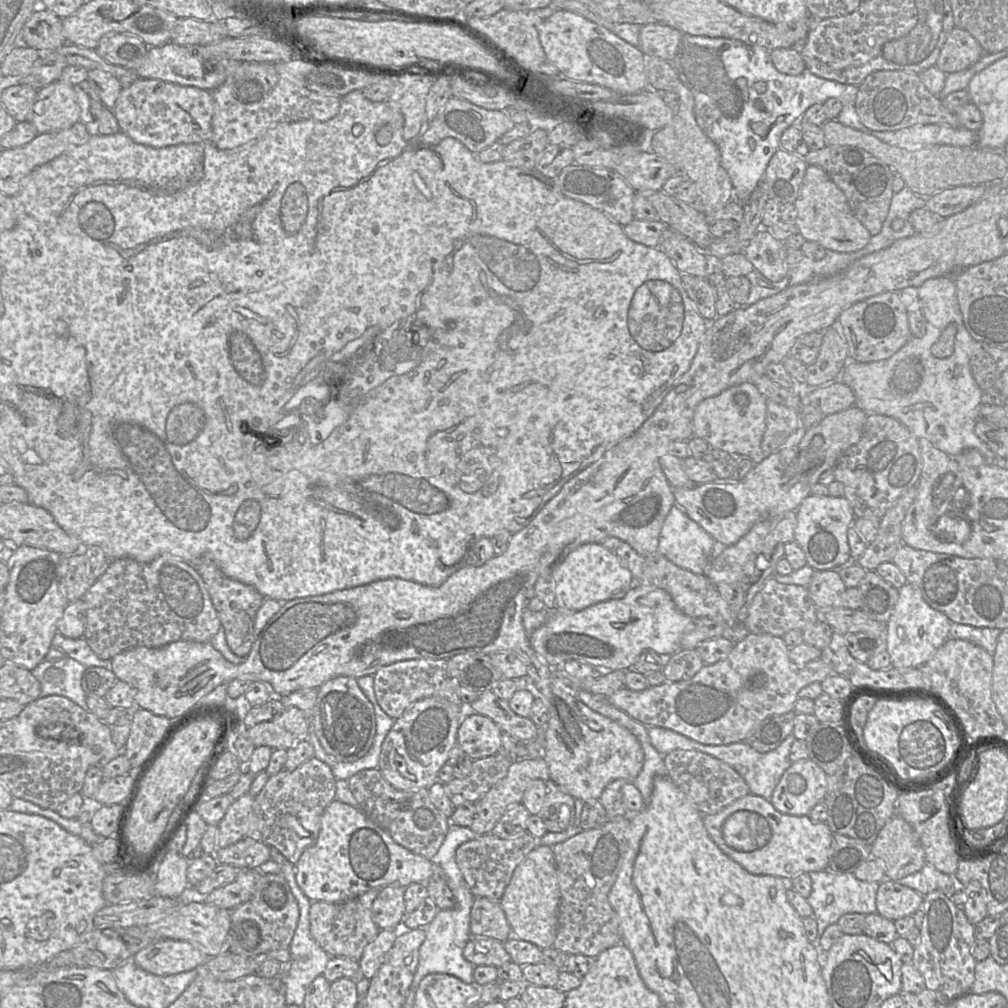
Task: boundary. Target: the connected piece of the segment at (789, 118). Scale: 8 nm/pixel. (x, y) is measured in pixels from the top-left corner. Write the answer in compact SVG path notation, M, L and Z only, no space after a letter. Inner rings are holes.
M683 34L678 51L669 62L675 69L680 81L692 93L695 120L700 129L718 147L721 165L732 182L734 199L741 203L748 200L754 189L763 180L771 157L781 148L780 139L783 132L791 125L798 124L799 119L810 106L817 103L823 104L829 98L837 98L843 104L843 108L835 120L845 126L874 136L892 146L913 151L928 145L977 146L978 144L977 132L964 127L954 128L942 123L916 124L896 131L871 130L861 122L855 109L857 85L847 85L820 78L807 69L796 76L781 73L773 65L769 50L760 46L747 45L739 40ZM757 81L764 81L767 84L764 93L758 93L755 90L754 83ZM756 101L762 102L763 109L755 106Z

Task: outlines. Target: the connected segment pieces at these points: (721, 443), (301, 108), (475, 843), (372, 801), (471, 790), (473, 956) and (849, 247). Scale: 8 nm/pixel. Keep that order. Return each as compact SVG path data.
M747 381L729 387L720 394L708 397L695 408L693 436L703 438L710 446L748 457L762 442L766 429L767 398Z
M242 62L225 82L212 92L212 96L214 113L211 143L220 150L232 150L255 140L270 127L279 123L293 123L303 120L328 121L338 114L341 103L341 97L321 95L282 78L276 72L274 63L259 62Z
M528 831L520 837L508 839L499 838L490 832L461 844L456 850L456 862L472 894L500 901L514 870L528 853L539 846L540 838Z
M379 768L365 769L347 780L349 789L359 802L361 810L395 842L408 850L432 860L442 845L450 826L450 819L432 803L429 790L399 790L382 775Z
M503 750L486 758L473 760L472 770L467 777L454 777L443 783L445 793L455 808L467 801L475 803L506 776L512 763L512 758Z
M472 936L466 944L463 954L475 966L501 967L512 961L504 947L504 942L488 936Z
M807 166L794 206L797 211L795 224L799 233L807 241L816 242L826 250L856 252L864 248L871 238L869 231L852 212L844 193L819 166Z

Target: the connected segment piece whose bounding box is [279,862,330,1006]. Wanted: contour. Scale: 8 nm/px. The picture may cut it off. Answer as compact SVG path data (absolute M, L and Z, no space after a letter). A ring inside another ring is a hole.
M286 862L281 868L281 874L287 880L289 887L298 902L299 920L289 947L291 960L288 965L284 966L283 972L279 977L281 977L284 984L286 1005L303 1006L307 988L317 976L324 973L330 956L317 944L310 934L309 910L311 900L302 892L297 884L295 865Z

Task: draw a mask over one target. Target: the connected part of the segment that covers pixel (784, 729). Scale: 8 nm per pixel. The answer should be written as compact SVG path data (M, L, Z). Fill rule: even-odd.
M790 711L777 716L769 716L742 742L760 753L777 748L794 729L795 712Z

